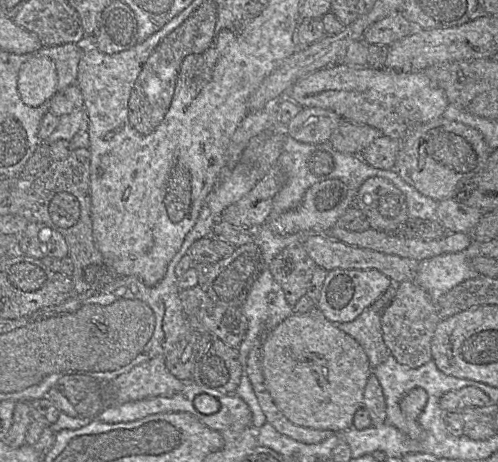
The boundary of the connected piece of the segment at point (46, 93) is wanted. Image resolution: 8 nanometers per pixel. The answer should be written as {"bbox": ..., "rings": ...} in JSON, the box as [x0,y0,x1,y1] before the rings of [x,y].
{"bbox":[17,56,56,107],"rings":[[[32,56],[20,67],[17,89],[26,105],[38,107],[51,100],[56,93],[56,83],[56,71],[49,59]]]}

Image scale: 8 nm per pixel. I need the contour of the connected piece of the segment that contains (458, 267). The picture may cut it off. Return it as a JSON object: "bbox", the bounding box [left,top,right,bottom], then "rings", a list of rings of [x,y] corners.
{"bbox":[414,244,480,302],"rings":[[[474,244],[461,252],[421,260],[414,281],[436,302],[458,284],[480,276],[471,264],[471,259],[477,254],[477,244]]]}

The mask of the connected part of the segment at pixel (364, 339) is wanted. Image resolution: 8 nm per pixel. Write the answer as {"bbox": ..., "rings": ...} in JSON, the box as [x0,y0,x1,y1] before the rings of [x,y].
{"bbox":[334,306,389,370],"rings":[[[372,306],[367,307],[351,322],[334,324],[360,344],[369,359],[371,370],[383,363],[389,356],[382,336],[381,314]]]}

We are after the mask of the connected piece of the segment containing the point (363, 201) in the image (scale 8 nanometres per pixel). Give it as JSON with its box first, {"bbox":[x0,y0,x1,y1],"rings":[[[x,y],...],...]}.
{"bbox":[355,176,408,233],"rings":[[[373,176],[356,192],[355,205],[367,217],[370,228],[393,233],[408,219],[404,194],[389,180]]]}

